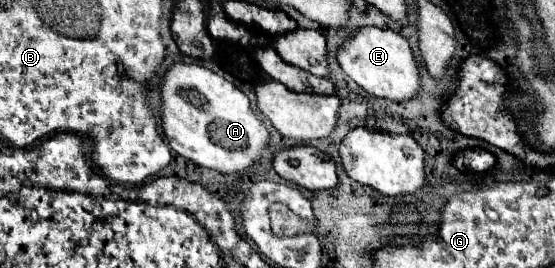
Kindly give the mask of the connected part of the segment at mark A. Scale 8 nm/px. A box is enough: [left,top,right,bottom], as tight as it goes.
[160,62,268,174]

